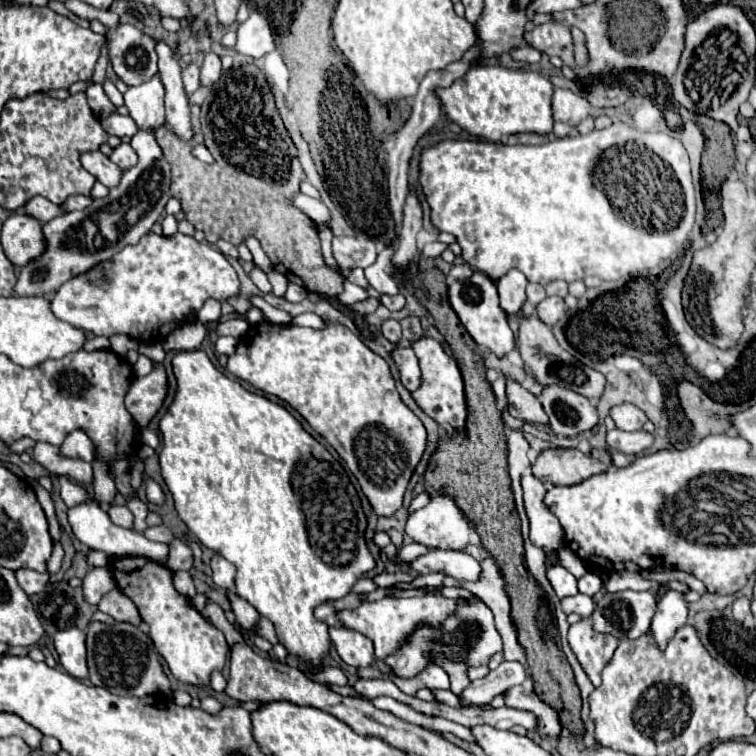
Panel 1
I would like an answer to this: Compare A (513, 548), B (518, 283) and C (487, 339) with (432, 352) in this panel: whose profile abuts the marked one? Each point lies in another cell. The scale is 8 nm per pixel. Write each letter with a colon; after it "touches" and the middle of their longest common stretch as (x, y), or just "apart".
A: touches (464, 388)
B: apart
C: apart

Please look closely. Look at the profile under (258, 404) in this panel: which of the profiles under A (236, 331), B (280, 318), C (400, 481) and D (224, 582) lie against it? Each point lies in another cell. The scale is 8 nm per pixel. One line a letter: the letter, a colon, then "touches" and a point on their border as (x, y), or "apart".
A: apart
B: apart
C: touches (232, 376)
D: touches (231, 564)

